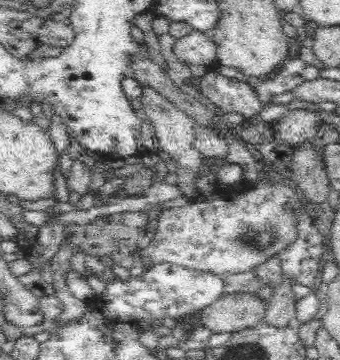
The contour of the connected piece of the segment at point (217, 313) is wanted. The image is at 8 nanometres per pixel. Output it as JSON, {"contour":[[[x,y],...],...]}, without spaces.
{"contour":[[[248,293],[222,295],[197,317],[200,327],[211,334],[235,334],[263,323],[264,302]]]}

